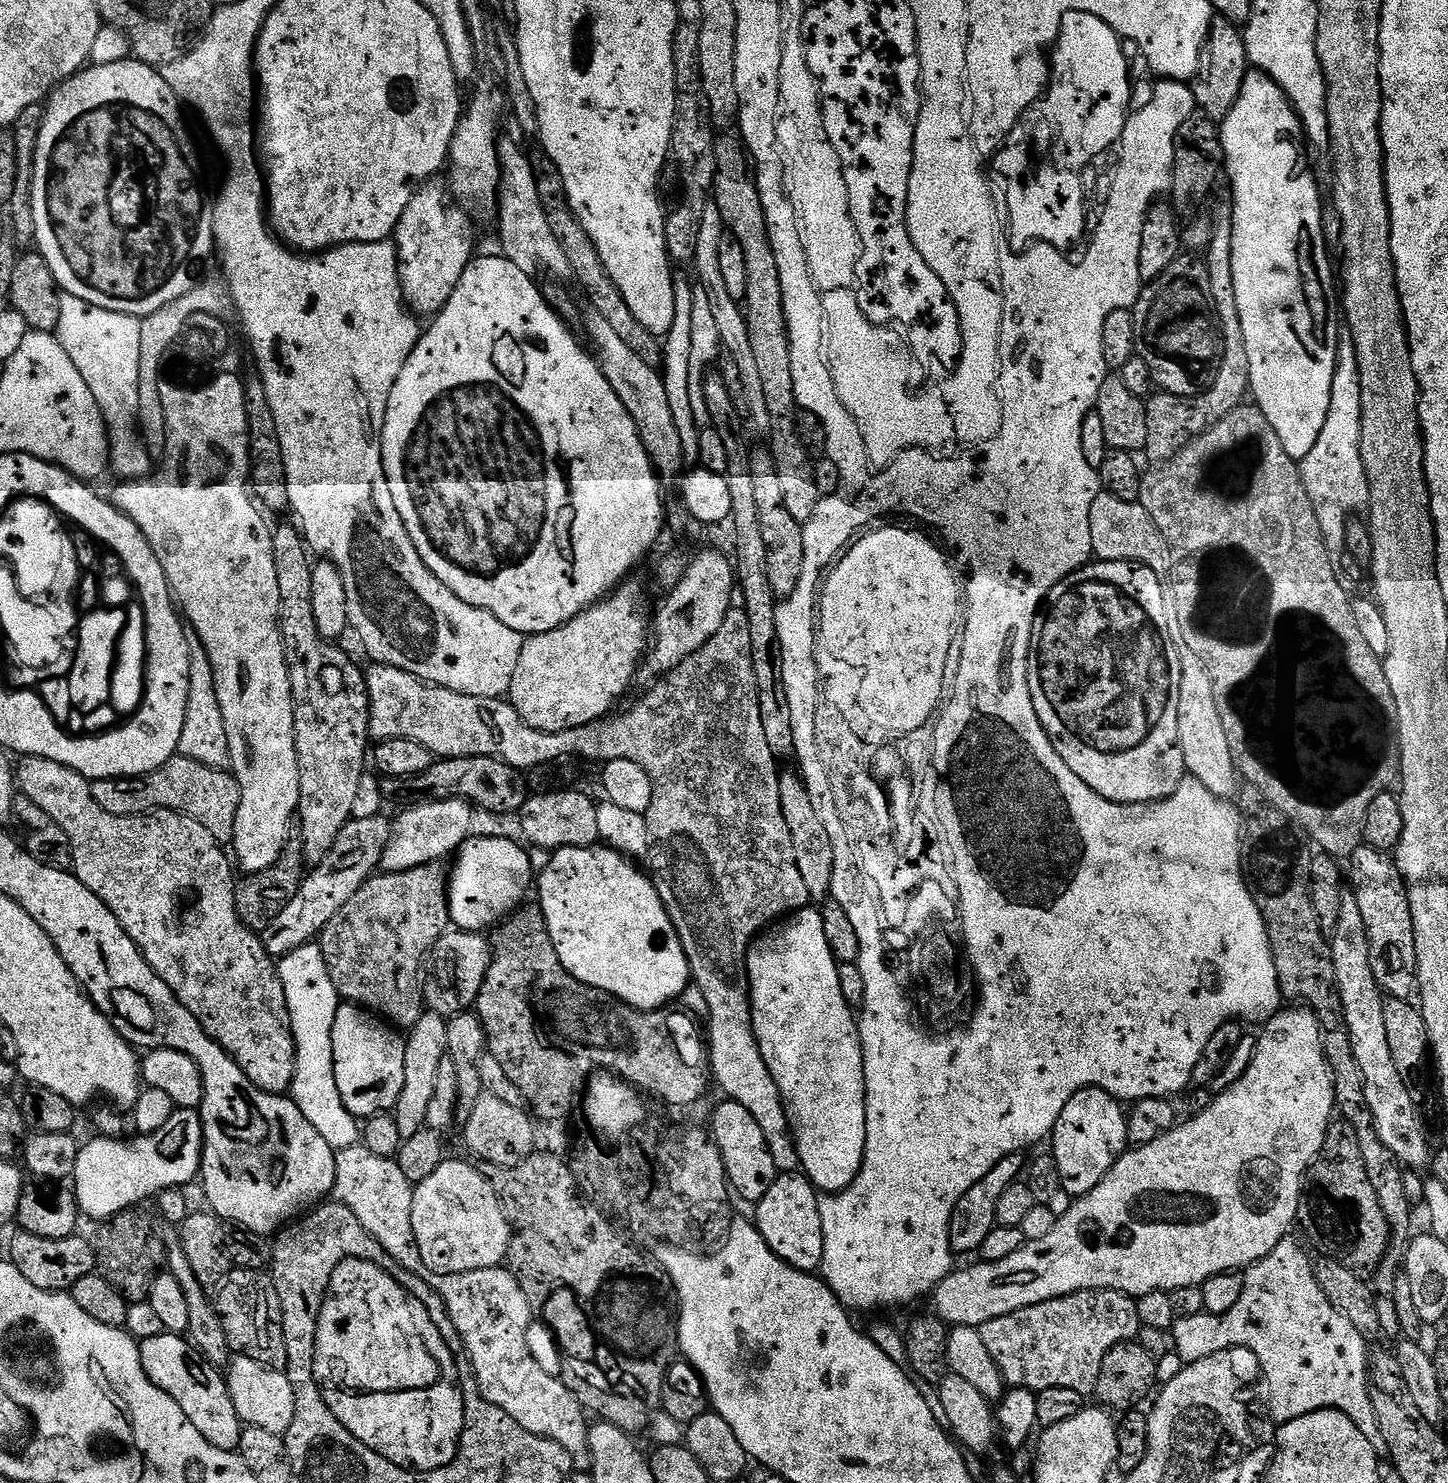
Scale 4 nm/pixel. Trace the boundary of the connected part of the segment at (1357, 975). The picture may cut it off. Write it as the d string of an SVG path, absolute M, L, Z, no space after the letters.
M1345 891L1342 910L1338 910L1338 922L1330 933L1334 978L1338 982L1338 994L1342 998L1344 1021L1348 1027L1350 1046L1358 1066L1362 1066L1362 1082L1366 1090L1366 1106L1374 1118L1374 1128L1380 1141L1394 1154L1401 1166L1408 1170L1424 1170L1430 1164L1428 1132L1420 1117L1420 1108L1412 1097L1409 1081L1394 1070L1394 1058L1390 1054L1390 1041L1386 1039L1386 999L1370 970L1370 942L1366 938L1366 921L1358 911L1356 896Z

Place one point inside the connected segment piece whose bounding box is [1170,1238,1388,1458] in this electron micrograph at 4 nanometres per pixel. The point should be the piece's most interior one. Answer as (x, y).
(1313, 1358)

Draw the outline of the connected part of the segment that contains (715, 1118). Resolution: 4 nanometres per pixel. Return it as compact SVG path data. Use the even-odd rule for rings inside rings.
M727 1098L712 1112L712 1128L710 1135L716 1148L722 1154L724 1169L728 1175L731 1191L736 1192L749 1206L755 1206L770 1191L777 1178L774 1157L770 1154L770 1146L766 1146L766 1134L758 1126L754 1114L746 1110L746 1106L738 1106L738 1102Z

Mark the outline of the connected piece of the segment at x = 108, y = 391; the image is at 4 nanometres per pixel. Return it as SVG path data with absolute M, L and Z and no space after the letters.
M64 294L60 298L58 326L54 334L60 339L62 350L66 350L74 366L78 366L78 374L82 374L86 386L90 386L90 394L94 394L98 410L102 410L108 431L108 462L111 471L116 471L121 481L143 480L153 475L154 457L144 447L140 431L140 320L118 314L114 310L102 310L90 302L82 302L82 298Z

